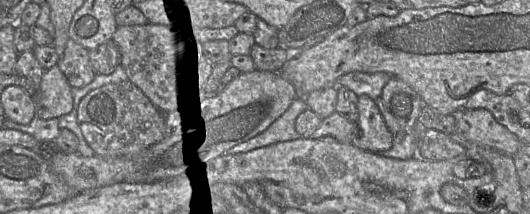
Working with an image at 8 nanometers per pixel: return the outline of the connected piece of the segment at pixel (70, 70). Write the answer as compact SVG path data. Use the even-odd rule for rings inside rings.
M70 38L57 66L66 76L70 86L74 88L85 87L96 76L96 72L90 64L89 50Z

